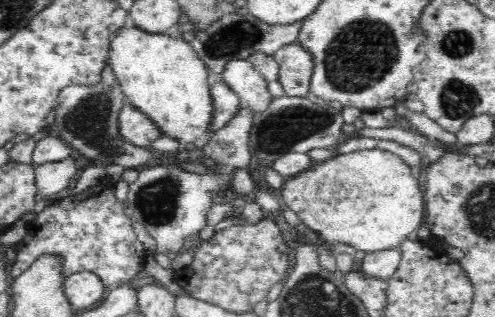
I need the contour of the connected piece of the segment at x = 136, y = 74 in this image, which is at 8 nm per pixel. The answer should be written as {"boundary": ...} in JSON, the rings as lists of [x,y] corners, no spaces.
{"boundary":[[[136,24],[135,26],[122,25],[111,36],[107,65],[111,66],[116,84],[125,94],[126,102],[146,113],[165,136],[174,138],[179,144],[192,143],[196,148],[200,148],[208,140],[212,131],[208,131],[206,126],[210,122],[209,116],[213,111],[209,95],[209,73],[194,47],[175,31],[152,33]]]}

